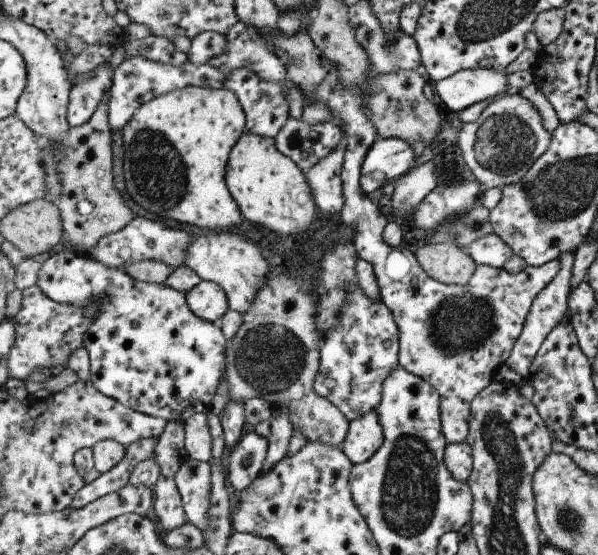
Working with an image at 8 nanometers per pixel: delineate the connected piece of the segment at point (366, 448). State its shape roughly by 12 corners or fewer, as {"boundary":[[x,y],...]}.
{"boundary":[[374,411],[351,422],[343,450],[356,464],[385,440]]}

